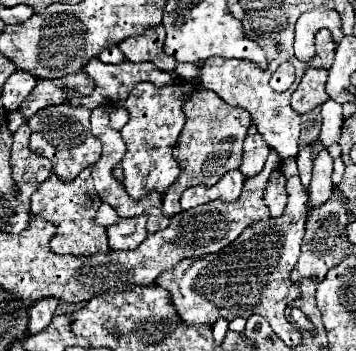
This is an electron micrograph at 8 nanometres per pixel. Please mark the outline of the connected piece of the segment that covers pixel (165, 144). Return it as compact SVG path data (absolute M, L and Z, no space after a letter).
M174 78L174 82L158 88L152 82L138 82L124 100L130 120L120 130L128 146L120 164L124 170L124 186L132 198L142 198L144 190L166 192L166 188L170 188L170 184L180 176L180 164L174 160L172 152L186 124L184 104L192 98L196 88L198 82L186 78Z

